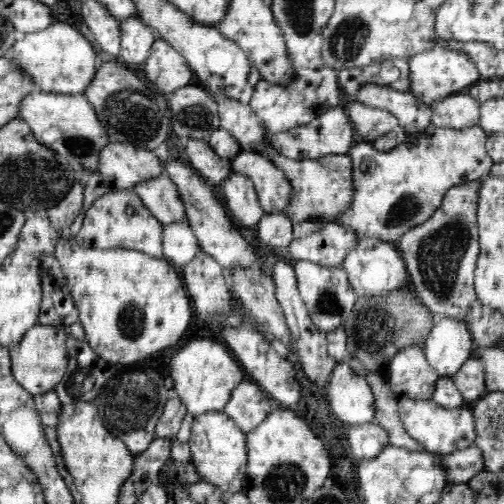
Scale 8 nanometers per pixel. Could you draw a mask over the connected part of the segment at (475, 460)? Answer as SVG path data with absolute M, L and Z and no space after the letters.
M475 445L450 454L440 455L441 466L446 472L447 483L468 482L473 476L484 470L482 451Z

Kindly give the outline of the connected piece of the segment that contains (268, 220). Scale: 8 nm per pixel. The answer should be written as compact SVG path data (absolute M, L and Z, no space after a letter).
M286 212L264 213L258 222L258 236L279 254L293 239L293 224Z

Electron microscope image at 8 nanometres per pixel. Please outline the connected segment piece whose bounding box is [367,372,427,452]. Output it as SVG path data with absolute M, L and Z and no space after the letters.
M368 372L367 381L370 383L375 406L376 424L388 432L388 445L400 446L412 452L427 452L424 444L409 436L400 421L398 396L392 392L385 376Z

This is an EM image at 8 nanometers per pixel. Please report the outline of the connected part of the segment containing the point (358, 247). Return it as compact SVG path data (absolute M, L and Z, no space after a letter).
M360 237L355 246L343 257L340 266L343 267L352 289L359 297L376 297L384 295L385 292L410 288L402 255L393 243L372 237Z

